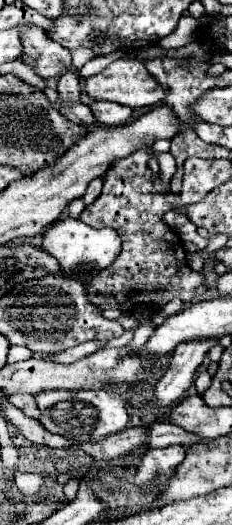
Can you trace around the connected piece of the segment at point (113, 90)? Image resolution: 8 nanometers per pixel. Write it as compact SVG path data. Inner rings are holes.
M118 59L110 67L106 67L102 73L90 77L84 81L84 89L90 99L104 99L104 101L114 101L122 103L130 109L140 109L140 107L150 107L156 103L162 103L166 97L166 87L146 71L144 63L138 59Z

